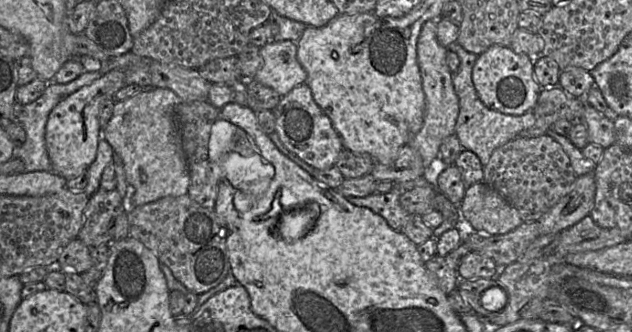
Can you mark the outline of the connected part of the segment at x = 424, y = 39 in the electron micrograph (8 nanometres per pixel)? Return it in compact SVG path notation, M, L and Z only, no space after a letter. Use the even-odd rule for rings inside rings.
M436 20L426 21L417 41L417 59L422 89L425 95L423 125L407 144L419 152L425 168L439 155L439 147L442 141L455 133L455 125L459 114L459 99L452 83L453 73L447 64L447 52L448 48L442 46L437 39Z

